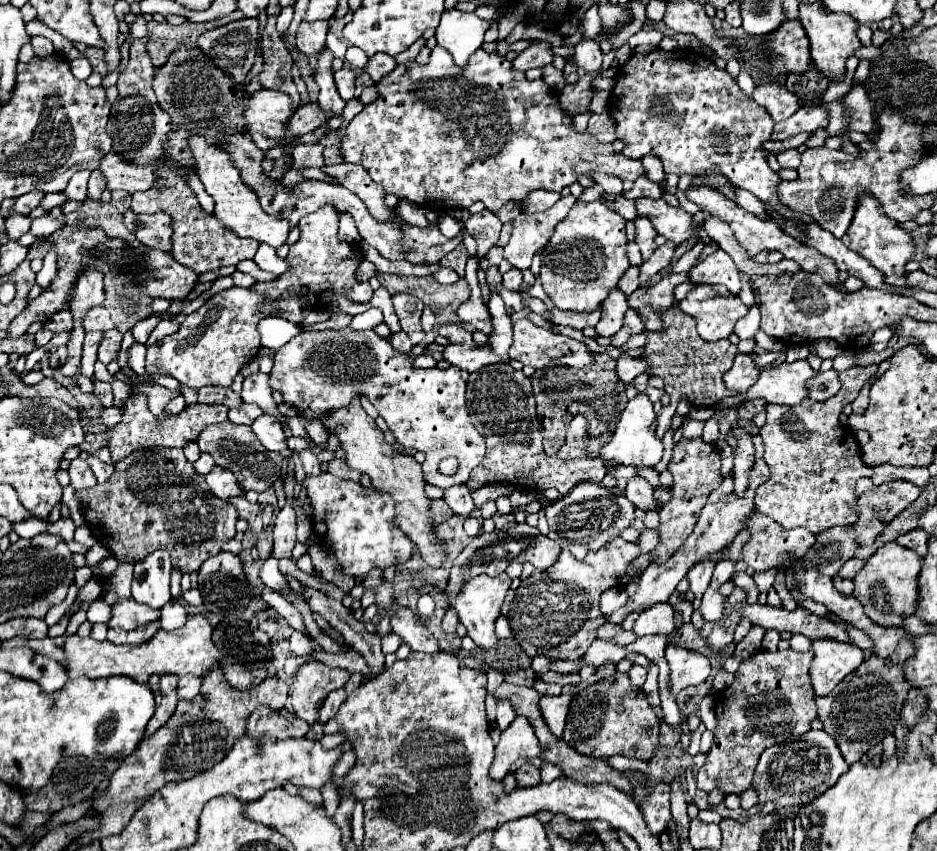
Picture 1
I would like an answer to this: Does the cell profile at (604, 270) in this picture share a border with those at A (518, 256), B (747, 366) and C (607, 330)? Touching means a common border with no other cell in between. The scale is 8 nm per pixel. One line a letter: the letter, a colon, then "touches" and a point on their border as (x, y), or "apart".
A: touches (557, 224)
B: apart
C: touches (608, 295)

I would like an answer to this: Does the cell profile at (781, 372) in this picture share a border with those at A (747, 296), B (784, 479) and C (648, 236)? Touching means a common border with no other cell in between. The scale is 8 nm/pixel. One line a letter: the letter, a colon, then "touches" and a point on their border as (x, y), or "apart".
A: apart
B: touches (787, 405)
C: apart

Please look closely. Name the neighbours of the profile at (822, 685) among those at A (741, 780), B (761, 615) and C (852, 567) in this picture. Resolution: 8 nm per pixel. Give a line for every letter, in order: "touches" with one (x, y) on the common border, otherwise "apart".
A: touches (810, 675)
B: touches (832, 640)
C: apart

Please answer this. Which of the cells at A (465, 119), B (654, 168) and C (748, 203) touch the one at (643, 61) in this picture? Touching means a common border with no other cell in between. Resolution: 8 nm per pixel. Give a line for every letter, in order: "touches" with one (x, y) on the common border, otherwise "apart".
A: touches (631, 157)
B: touches (658, 158)
C: touches (754, 195)

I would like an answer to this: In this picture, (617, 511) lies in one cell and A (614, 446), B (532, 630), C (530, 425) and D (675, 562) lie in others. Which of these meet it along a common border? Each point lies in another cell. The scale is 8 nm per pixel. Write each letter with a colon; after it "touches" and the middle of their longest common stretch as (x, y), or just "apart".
A: apart
B: touches (589, 552)
C: touches (579, 484)
D: apart

